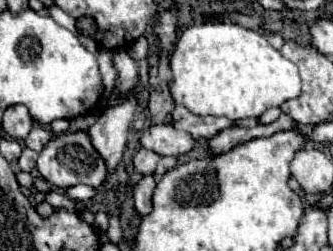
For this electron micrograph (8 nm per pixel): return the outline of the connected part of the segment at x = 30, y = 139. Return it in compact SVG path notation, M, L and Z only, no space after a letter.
M35 125L33 129L31 129L31 133L27 135L27 139L23 139L25 141L25 147L29 147L29 149L33 149L33 151L41 151L41 147L47 143L51 139L51 133L49 131L45 131L45 129L41 129L39 125Z

